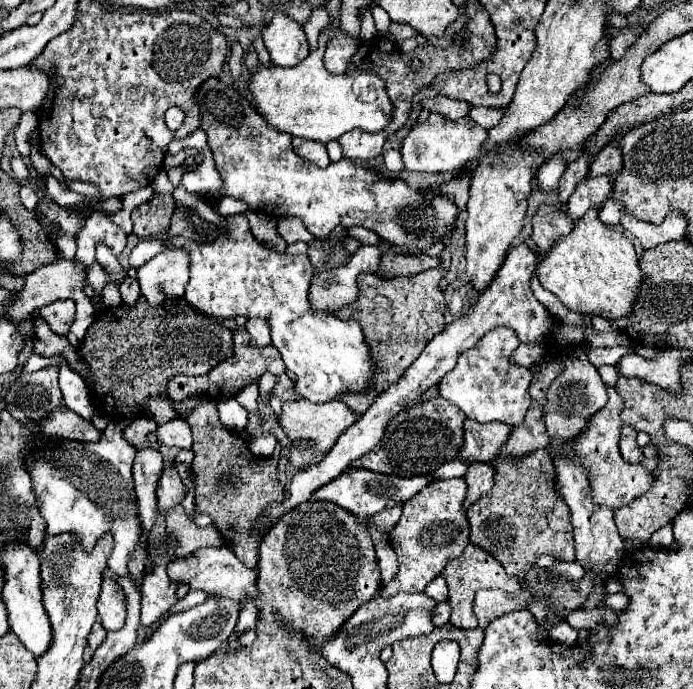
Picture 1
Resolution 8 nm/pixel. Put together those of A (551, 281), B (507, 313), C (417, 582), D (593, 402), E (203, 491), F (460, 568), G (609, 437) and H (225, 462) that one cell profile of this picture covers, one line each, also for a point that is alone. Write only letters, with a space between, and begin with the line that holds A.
A
B
C
D
E H
F
G

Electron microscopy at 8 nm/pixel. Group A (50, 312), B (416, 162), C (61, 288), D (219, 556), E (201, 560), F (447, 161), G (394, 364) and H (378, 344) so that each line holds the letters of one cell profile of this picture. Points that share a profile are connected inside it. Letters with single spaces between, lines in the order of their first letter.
A
B F
C
D E
G H

